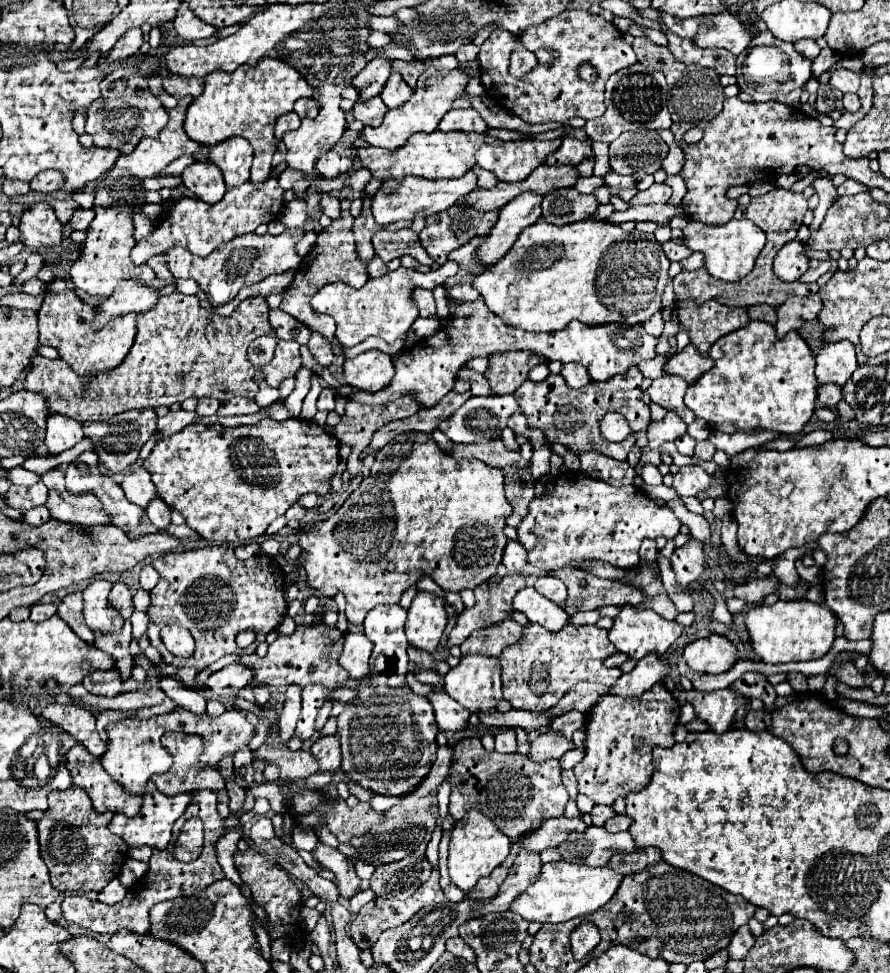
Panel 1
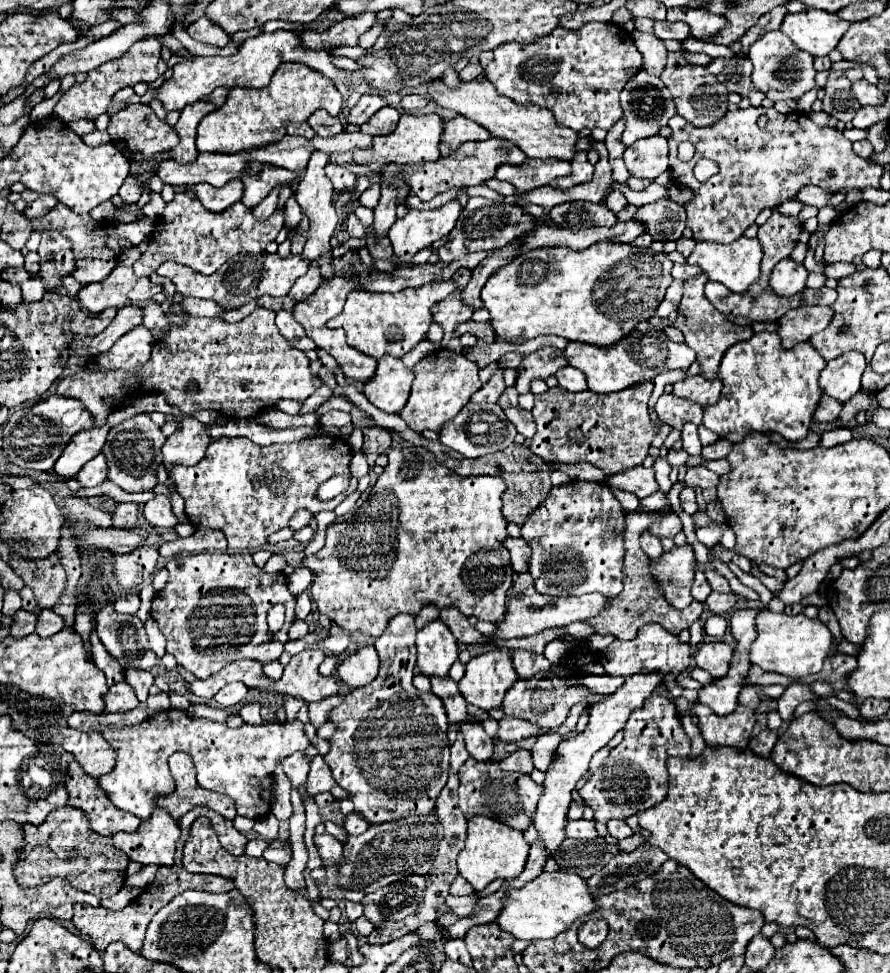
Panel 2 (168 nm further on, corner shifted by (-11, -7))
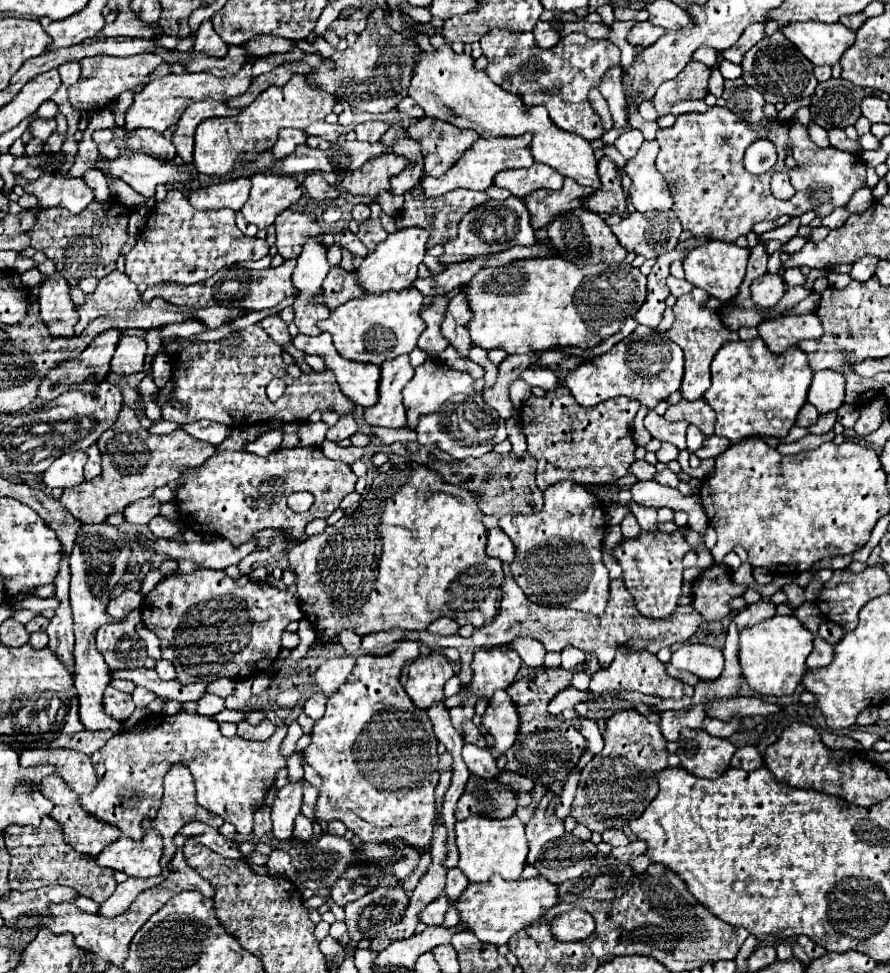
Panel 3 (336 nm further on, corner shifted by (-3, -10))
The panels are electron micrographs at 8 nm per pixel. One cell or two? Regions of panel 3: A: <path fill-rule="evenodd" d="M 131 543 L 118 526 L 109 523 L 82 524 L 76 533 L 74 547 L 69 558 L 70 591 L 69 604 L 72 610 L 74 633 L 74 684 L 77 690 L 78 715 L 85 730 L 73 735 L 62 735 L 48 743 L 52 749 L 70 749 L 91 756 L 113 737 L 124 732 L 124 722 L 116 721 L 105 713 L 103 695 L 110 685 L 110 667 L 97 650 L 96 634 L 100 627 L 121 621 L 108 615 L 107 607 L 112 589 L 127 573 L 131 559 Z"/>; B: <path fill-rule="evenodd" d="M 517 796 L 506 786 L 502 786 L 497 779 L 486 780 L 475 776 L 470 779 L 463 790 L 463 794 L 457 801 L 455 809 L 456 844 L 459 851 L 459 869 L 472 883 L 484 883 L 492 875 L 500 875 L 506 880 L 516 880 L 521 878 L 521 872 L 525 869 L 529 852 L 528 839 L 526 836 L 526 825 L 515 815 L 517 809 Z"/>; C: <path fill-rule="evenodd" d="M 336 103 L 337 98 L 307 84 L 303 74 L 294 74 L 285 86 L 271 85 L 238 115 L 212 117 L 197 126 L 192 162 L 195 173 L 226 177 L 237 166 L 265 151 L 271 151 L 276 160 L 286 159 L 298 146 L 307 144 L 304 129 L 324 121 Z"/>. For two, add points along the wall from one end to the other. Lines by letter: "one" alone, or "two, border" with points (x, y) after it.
A: two, border (85, 730), (108, 730), (112, 734)
B: two, border (514, 814), (504, 818), (471, 814), (457, 822)
C: two, border (303, 130), (295, 127), (284, 127), (277, 134), (272, 150)

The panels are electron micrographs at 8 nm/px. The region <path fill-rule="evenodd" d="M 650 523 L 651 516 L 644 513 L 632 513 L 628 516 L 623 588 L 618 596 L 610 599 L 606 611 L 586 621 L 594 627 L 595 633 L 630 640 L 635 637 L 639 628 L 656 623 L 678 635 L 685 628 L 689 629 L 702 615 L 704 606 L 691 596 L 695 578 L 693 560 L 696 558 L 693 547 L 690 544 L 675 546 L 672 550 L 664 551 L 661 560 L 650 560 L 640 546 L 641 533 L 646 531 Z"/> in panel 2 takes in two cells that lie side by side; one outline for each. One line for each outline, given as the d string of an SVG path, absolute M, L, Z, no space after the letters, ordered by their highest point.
M632 513L628 516L623 588L618 596L610 599L606 611L586 621L594 627L595 633L611 634L620 640L630 640L635 637L639 628L656 623L661 624L661 627L669 632L678 635L685 628L689 629L692 623L702 615L704 606L697 600L694 600L687 608L678 609L669 605L669 601L665 599L661 586L652 576L652 560L649 556L646 556L640 546L641 533L646 531L650 523L651 516L644 513Z
M690 544L664 551L661 560L652 561L652 576L658 581L669 605L684 609L694 602L691 588L695 578L695 554Z

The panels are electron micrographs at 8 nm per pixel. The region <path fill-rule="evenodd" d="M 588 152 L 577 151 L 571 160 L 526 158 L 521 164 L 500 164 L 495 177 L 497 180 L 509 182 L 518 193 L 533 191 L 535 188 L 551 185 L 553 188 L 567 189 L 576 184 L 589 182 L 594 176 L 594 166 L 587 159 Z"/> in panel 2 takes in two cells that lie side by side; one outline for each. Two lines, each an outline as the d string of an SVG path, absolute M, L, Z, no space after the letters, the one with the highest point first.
M585 150L577 151L575 156L570 160L572 172L568 176L560 176L553 179L550 183L553 188L567 189L576 184L589 182L594 176L594 166L587 159L588 152Z
M526 158L521 164L500 164L494 178L509 182L518 193L525 193L550 185L553 179L571 172L570 160Z

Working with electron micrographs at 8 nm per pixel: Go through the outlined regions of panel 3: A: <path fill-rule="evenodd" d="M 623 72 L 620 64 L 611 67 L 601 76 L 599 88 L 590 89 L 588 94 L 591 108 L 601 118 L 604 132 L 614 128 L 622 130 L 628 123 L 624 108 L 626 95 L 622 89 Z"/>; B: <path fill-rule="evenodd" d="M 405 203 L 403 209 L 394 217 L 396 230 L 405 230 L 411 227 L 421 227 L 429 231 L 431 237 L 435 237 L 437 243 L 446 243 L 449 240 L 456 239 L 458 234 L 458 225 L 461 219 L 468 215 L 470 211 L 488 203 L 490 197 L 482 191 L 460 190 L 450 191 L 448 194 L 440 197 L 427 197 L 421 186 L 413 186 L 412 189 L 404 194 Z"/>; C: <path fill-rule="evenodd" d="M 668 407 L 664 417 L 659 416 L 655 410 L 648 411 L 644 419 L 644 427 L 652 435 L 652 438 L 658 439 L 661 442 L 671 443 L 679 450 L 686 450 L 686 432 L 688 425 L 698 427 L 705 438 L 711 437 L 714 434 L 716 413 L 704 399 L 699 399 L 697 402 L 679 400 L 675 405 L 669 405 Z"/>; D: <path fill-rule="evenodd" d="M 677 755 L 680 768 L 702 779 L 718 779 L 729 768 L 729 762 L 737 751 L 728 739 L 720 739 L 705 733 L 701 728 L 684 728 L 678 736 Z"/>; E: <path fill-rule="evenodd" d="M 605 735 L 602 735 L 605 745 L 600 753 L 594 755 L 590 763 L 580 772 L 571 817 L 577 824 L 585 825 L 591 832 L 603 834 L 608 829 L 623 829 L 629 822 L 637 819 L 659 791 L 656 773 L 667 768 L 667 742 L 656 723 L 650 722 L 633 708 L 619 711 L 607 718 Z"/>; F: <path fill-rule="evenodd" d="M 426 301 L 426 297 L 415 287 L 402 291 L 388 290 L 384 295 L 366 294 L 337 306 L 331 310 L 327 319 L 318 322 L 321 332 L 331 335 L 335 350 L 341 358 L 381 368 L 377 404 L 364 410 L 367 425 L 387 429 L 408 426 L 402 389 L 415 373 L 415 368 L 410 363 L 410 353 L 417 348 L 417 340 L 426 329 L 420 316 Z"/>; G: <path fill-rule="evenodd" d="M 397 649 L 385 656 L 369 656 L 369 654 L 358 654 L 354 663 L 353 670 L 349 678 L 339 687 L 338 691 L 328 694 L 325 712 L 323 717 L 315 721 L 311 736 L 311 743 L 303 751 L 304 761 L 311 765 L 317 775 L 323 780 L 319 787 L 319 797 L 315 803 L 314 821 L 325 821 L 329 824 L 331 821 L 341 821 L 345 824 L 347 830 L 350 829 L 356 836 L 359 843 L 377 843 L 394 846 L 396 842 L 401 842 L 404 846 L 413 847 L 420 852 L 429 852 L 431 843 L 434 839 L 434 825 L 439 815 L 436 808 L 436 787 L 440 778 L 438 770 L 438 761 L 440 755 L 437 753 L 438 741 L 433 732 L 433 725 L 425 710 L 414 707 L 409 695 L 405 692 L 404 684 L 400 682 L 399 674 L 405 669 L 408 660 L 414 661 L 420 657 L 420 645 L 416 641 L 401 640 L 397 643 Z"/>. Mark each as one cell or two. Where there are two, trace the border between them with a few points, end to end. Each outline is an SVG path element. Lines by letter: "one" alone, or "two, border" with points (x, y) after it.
A: two, border (598, 88), (598, 91), (608, 104), (614, 127)
B: one
C: two, border (664, 416), (666, 420), (685, 421), (688, 424)
D: one
E: one
F: two, border (409, 354), (399, 354), (379, 365)
G: one

